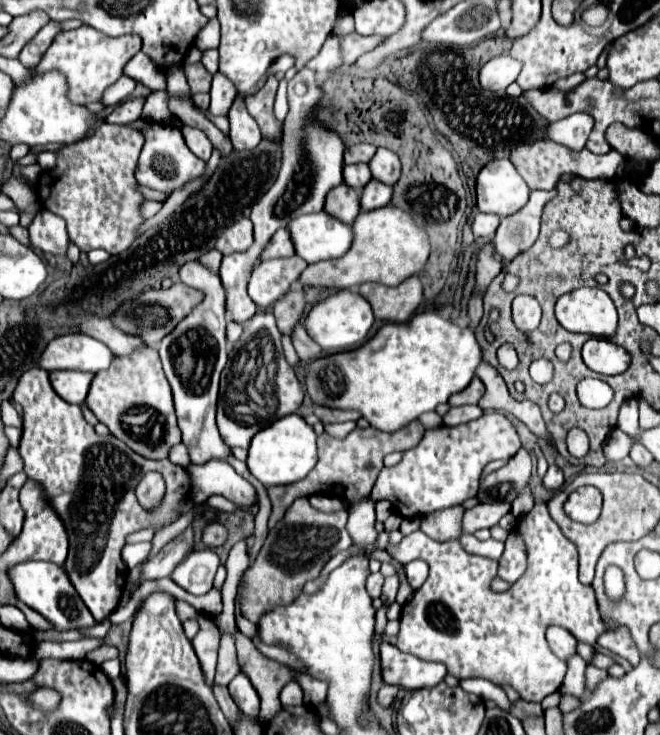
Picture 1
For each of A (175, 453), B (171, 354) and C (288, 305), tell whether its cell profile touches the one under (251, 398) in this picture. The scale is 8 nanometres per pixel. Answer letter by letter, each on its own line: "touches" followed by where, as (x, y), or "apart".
A: apart
B: touches (217, 403)
C: touches (276, 324)

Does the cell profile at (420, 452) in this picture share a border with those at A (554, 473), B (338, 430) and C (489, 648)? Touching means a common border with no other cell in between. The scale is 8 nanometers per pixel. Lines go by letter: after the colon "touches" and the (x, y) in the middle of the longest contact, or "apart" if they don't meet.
A: apart
B: apart
C: touches (441, 509)

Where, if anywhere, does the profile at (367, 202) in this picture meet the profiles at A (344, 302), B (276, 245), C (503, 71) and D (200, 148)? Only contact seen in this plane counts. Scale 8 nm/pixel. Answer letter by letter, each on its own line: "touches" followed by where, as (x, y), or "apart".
A: apart
B: apart
C: apart
D: apart

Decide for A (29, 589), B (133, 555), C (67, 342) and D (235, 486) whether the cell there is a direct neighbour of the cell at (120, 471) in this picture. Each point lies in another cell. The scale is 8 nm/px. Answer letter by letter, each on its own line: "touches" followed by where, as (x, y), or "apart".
A: touches (78, 594)
B: touches (123, 559)
C: touches (44, 369)
D: touches (189, 482)

